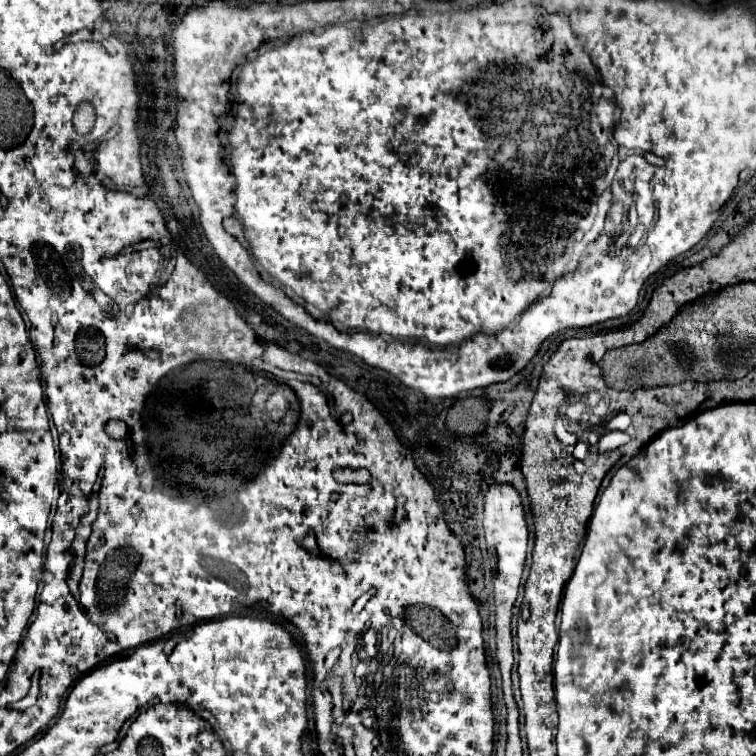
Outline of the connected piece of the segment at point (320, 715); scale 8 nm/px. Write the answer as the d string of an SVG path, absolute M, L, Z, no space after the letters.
M318 695L314 705L314 715L316 715L316 731L318 739L330 739L330 695Z

